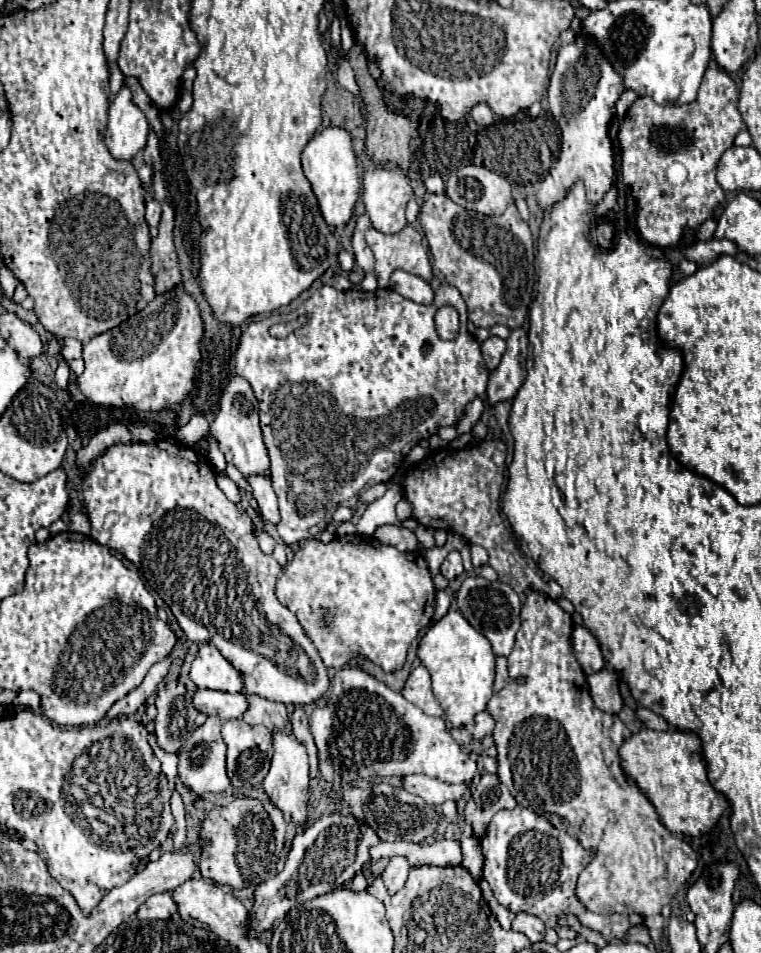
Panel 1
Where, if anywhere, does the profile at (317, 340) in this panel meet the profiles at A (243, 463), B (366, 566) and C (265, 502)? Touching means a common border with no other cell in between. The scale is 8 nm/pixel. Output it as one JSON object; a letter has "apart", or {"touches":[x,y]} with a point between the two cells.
{"A":{"touches":[258,420]},"B":{"touches":[309,539]},"C":{"touches":[276,500]}}

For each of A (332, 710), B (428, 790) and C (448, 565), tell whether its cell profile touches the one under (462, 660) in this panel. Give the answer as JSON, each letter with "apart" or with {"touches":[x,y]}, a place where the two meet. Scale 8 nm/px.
{"A":{"touches":[446,723]},"B":"apart","C":"apart"}

